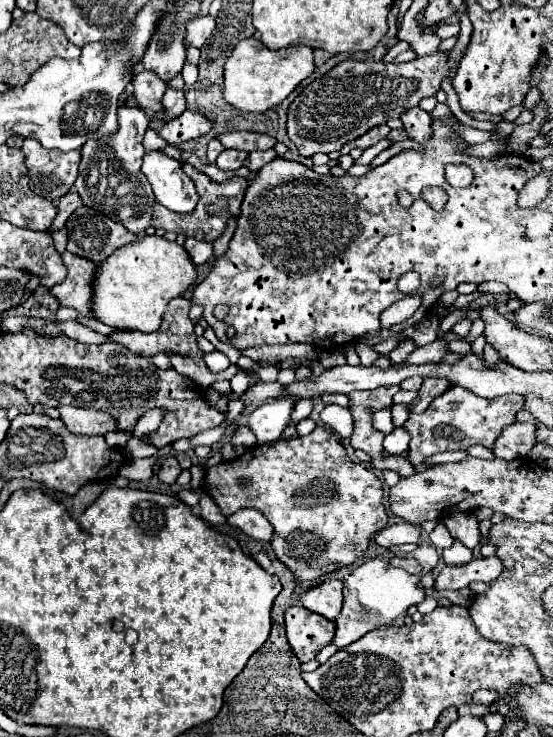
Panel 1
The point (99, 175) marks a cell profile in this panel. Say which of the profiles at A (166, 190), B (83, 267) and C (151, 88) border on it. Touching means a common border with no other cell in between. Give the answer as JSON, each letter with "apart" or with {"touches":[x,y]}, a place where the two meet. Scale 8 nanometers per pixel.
{"A":{"touches":[147,179]},"B":"apart","C":{"touches":[143,110]}}

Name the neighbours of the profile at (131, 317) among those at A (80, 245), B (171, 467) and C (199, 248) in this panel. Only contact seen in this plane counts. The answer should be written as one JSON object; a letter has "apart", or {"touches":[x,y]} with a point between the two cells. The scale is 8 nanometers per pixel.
{"A":{"touches":[117,250]},"B":"apart","C":{"touches":[188,255]}}

